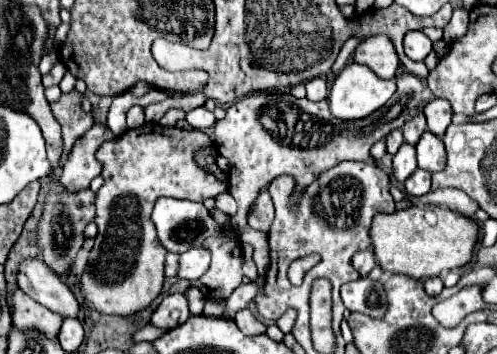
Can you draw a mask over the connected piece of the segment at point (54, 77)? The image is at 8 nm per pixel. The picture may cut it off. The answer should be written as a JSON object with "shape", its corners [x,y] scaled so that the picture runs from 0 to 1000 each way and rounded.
{"shape":[[[115,178],[95,212],[87,212],[87,246],[103,246],[103,240],[119,240],[123,218],[131,206],[131,184],[127,178]]]}

